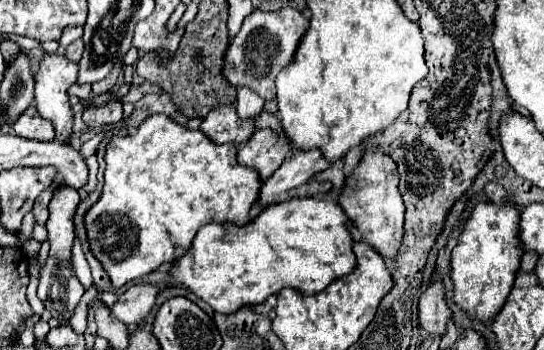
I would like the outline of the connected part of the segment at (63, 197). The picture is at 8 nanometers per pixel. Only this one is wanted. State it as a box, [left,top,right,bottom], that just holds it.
[47,185,79,261]

